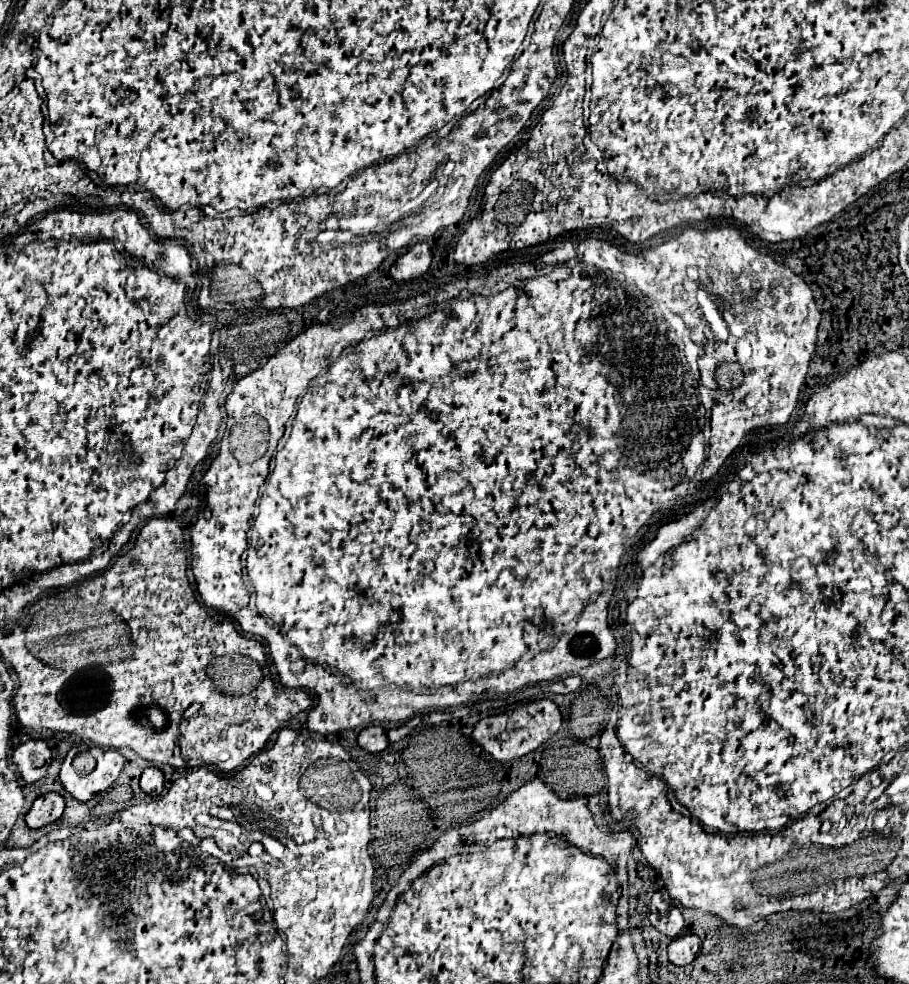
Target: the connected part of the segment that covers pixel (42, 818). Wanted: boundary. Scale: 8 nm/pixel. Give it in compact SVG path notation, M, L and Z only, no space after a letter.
M46 793L40 795L34 805L30 807L30 811L26 813L26 825L30 829L38 829L44 827L48 823L54 823L56 819L62 817L64 811L64 799L58 793Z

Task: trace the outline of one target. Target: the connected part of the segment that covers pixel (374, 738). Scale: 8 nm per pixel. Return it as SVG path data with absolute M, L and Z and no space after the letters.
M372 725L372 727L366 727L364 731L360 731L358 735L358 745L366 751L372 751L372 753L380 753L388 747L388 735L386 735L386 729L380 727L380 725Z

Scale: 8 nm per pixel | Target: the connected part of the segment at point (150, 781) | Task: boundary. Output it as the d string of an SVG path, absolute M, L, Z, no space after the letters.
M156 767L144 769L144 773L140 777L140 787L142 787L144 793L148 793L152 797L160 795L160 791L164 789L164 775L162 775L162 771L156 769Z

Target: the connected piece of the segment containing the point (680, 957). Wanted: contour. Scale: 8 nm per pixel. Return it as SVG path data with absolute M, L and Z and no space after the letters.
M684 935L684 937L674 939L668 945L668 959L674 965L688 965L688 963L692 963L698 957L700 949L702 949L700 937L696 937L696 935Z

